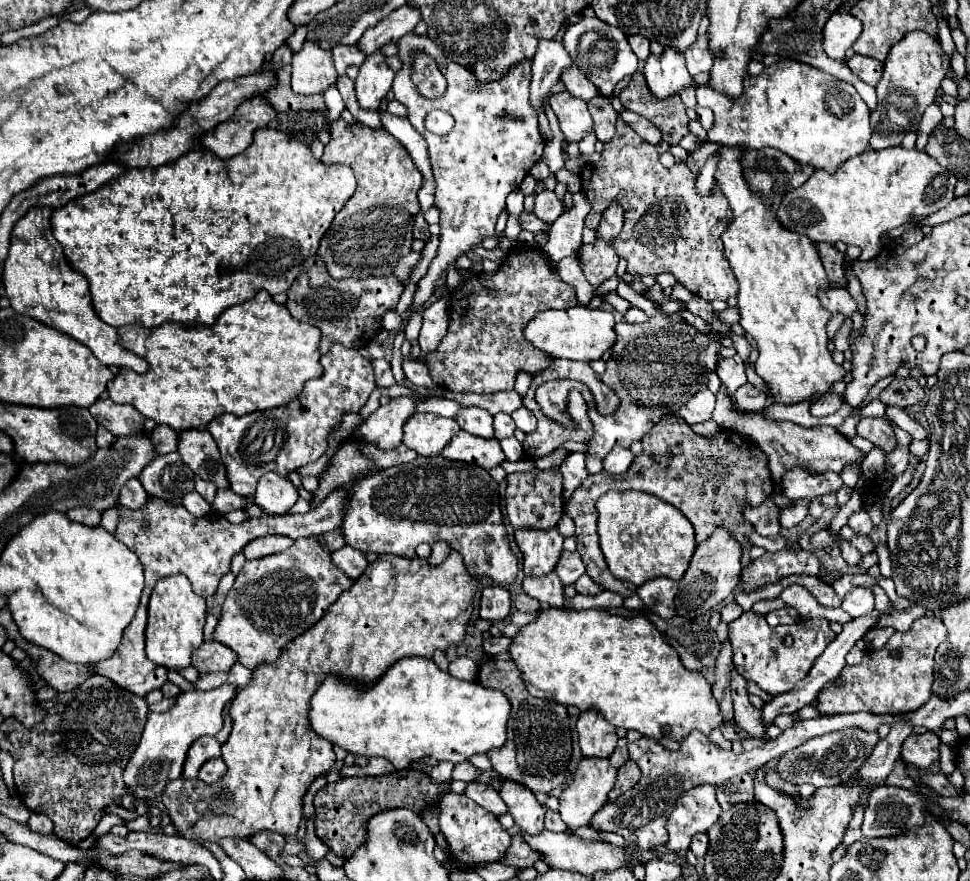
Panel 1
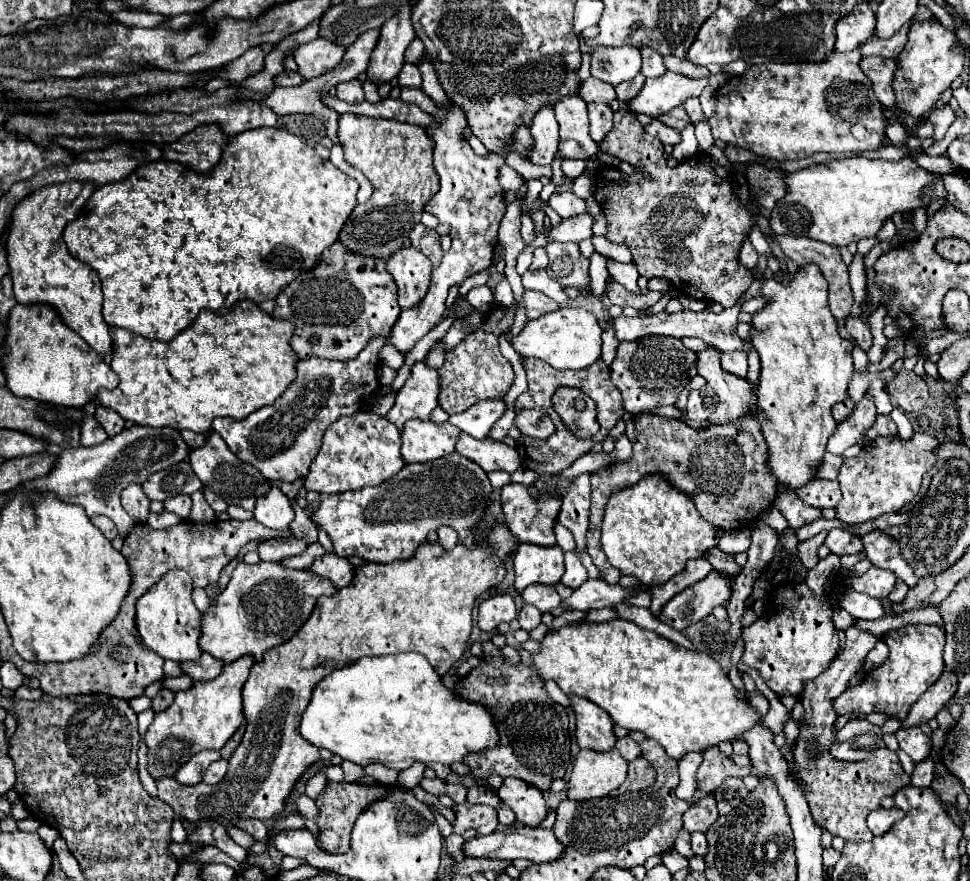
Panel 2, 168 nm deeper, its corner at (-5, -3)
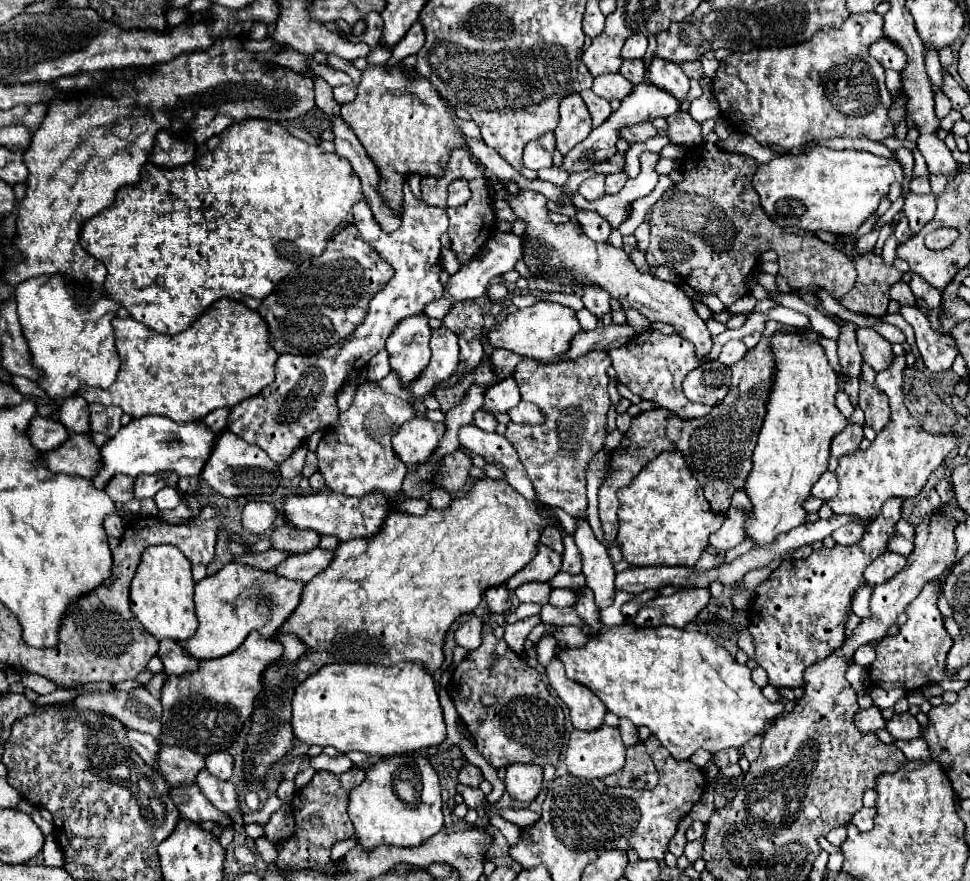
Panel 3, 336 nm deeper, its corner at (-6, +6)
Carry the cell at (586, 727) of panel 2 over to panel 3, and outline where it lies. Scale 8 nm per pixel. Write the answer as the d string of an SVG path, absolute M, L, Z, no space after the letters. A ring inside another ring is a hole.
M557 645L555 657L545 667L549 685L557 691L559 699L569 707L573 727L583 729L583 731L595 731L603 725L603 717L605 717L607 709L601 703L601 699L597 695L593 695L587 687L583 687L583 685L565 677L563 663L557 659L557 653L561 649L563 647Z

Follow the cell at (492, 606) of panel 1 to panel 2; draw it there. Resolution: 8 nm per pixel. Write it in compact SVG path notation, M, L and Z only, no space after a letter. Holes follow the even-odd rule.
M496 592L480 604L478 626L484 632L494 630L502 622L512 622L516 618L516 602L508 592Z

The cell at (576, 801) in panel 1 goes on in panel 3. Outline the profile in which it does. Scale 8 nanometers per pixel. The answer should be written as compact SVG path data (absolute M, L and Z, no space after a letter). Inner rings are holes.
M603 725L599 731L571 733L565 765L571 775L585 779L601 779L619 773L625 765L625 745L619 729Z

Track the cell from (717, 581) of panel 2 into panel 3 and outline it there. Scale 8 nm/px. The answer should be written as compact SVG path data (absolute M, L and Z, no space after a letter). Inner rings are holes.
M683 589L671 597L659 595L641 607L639 615L631 619L631 625L635 627L669 625L683 629L697 617L697 613L709 603L709 599L711 599L709 589Z

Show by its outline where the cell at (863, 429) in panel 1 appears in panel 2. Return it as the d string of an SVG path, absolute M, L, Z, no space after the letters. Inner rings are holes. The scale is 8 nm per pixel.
M878 416L874 426L870 428L870 432L866 432L868 440L878 438L878 436L892 436L892 434L896 434L896 424L890 416Z

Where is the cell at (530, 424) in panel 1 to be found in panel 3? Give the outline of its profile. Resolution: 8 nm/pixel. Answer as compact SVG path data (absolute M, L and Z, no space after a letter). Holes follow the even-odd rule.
M521 401L519 405L515 405L511 411L509 411L509 417L511 421L515 423L543 423L543 413L539 411L539 407L535 403L527 403L527 401Z

